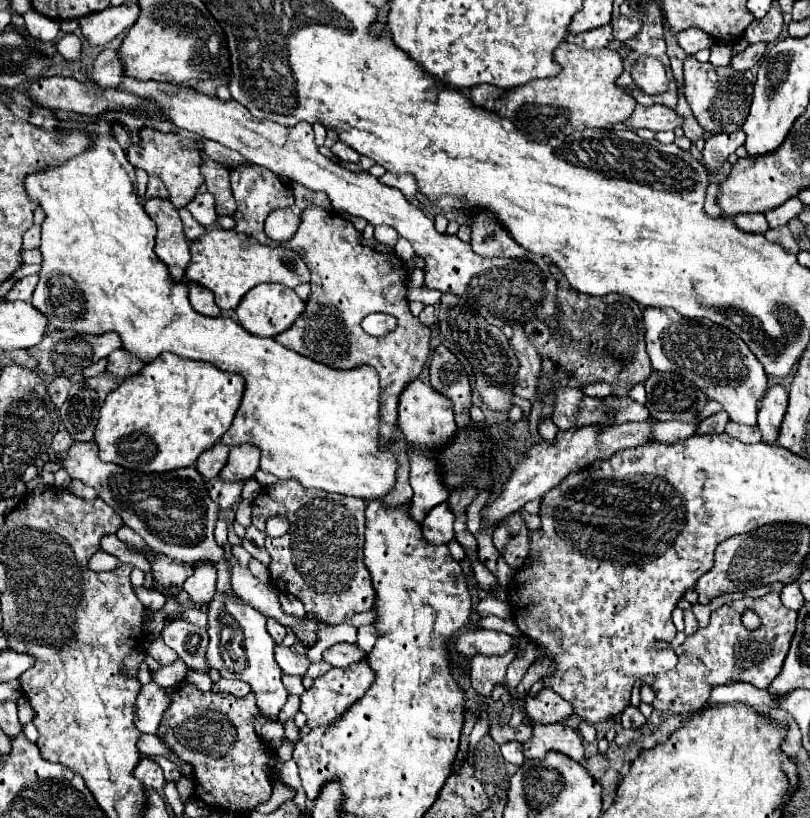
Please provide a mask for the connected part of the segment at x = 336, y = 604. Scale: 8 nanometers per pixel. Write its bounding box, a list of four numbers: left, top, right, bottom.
[253,480,375,624]

